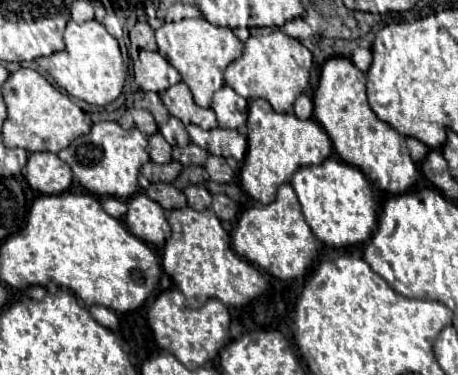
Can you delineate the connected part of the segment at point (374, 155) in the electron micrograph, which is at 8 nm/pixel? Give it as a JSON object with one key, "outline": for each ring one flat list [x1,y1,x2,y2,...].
{"outline":[[335,56,329,58,323,68,321,68,321,78,319,78,319,86,315,90,313,96,313,116,315,120,323,126,323,130,329,134,333,148,337,150,337,154,351,166,357,166,359,170,363,170,365,178,383,192,389,194,405,194,417,180,417,164,411,160,411,156,405,152,403,148,403,138,383,120,377,118,377,114,369,108,367,104,367,94,365,94,365,74,361,70,355,68,355,64,349,58,343,56]]}

